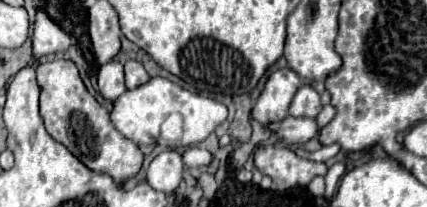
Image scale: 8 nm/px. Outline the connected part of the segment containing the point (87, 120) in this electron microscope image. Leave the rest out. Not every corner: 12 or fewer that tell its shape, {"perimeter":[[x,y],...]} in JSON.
{"perimeter":[[76,65],[36,67],[46,131],[94,173],[134,179],[144,153],[116,131]]}

